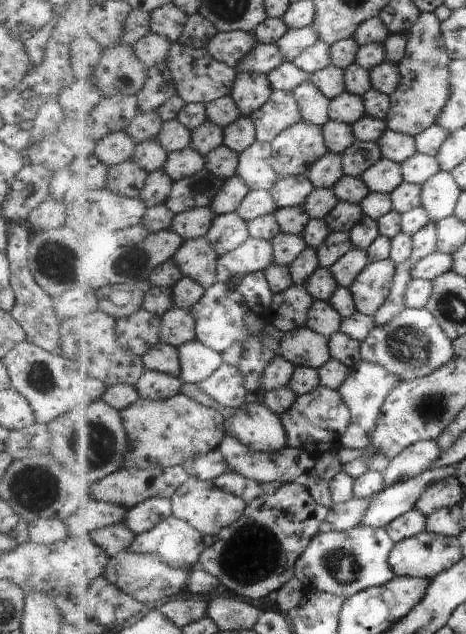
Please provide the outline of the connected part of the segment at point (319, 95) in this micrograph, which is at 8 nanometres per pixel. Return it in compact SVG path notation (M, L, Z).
M312 80L297 87L295 94L304 121L324 127L331 120L331 99Z

